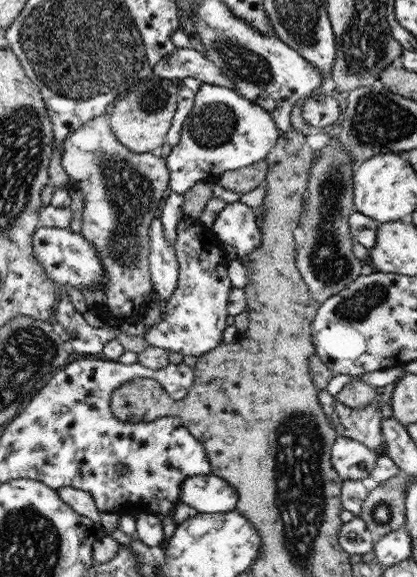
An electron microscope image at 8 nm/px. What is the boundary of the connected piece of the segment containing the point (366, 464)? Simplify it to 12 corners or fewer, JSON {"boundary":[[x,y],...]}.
{"boundary":[[337,436],[330,460],[342,481],[370,476],[380,454]]}

